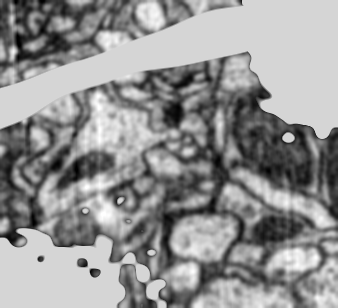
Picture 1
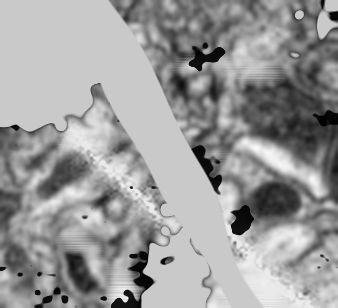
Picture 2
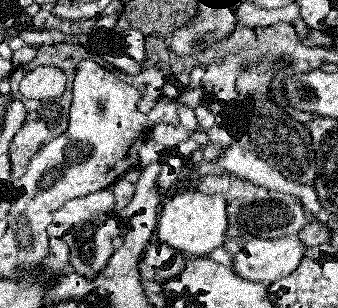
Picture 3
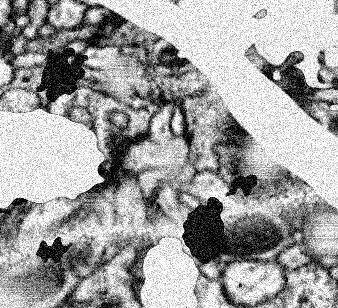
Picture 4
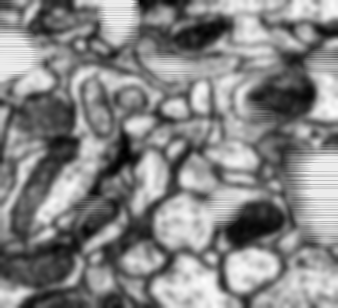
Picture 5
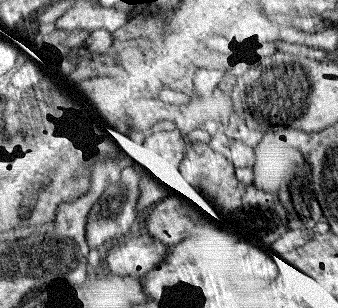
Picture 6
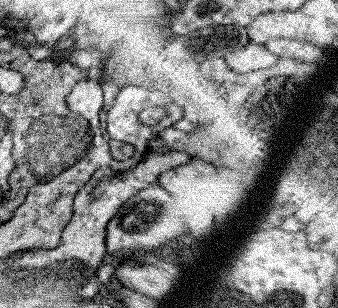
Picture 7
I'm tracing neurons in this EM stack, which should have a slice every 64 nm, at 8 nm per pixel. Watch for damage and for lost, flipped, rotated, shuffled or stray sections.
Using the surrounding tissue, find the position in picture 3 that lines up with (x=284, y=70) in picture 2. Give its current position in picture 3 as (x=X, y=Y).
(x=274, y=85)

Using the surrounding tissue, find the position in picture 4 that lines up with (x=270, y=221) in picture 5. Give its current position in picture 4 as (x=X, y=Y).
(x=261, y=240)

